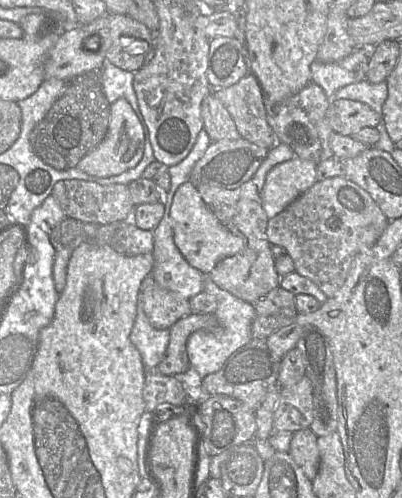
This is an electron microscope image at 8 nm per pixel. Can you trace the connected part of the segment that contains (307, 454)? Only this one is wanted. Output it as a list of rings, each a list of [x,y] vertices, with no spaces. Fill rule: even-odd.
[[[306,428],[294,432],[290,442],[289,454],[310,481],[313,481],[319,469],[317,438],[318,436]]]

